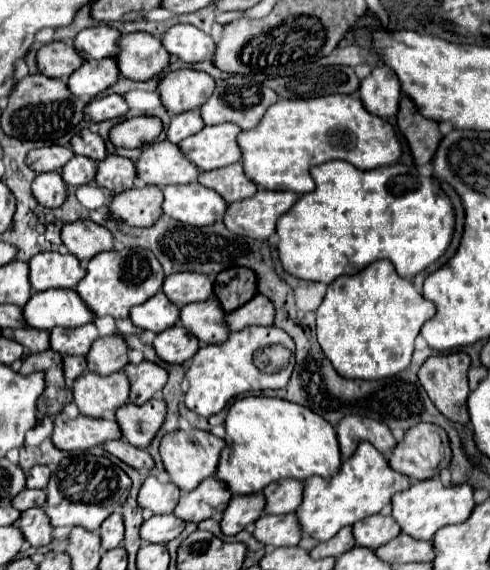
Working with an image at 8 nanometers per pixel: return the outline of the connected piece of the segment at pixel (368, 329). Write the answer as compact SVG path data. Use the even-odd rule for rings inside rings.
M376 261L362 269L356 275L340 277L338 281L328 285L322 305L316 311L316 333L318 343L334 369L348 379L382 379L394 373L400 373L410 365L414 353L414 339L420 333L420 327L432 319L436 313L434 305L426 301L408 279L398 277L394 265L390 261Z

